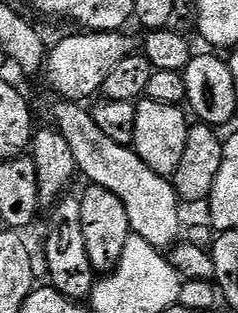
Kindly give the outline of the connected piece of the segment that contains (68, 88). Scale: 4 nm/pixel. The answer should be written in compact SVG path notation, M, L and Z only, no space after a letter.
M99 30L97 32L74 32L71 38L62 38L49 47L46 55L44 75L46 82L58 93L59 99L67 102L85 103L86 98L101 91L104 80L128 55L139 49L140 42L136 37L117 30Z

